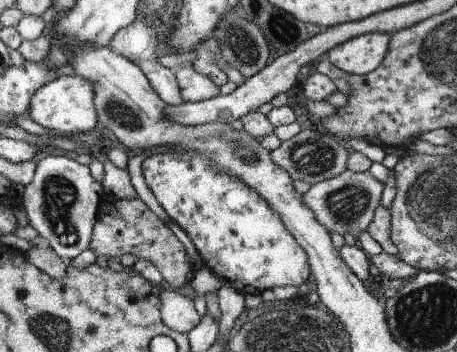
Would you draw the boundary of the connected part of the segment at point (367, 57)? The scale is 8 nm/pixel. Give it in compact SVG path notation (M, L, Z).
M373 32L348 39L326 53L328 62L348 75L369 73L381 63L389 36L385 32Z

